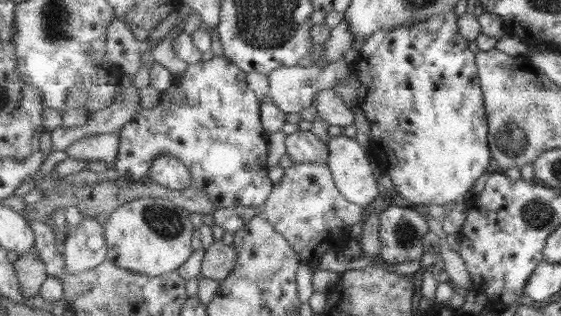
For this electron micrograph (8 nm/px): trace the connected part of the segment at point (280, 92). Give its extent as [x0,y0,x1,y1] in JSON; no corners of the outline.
[268,60,347,114]

